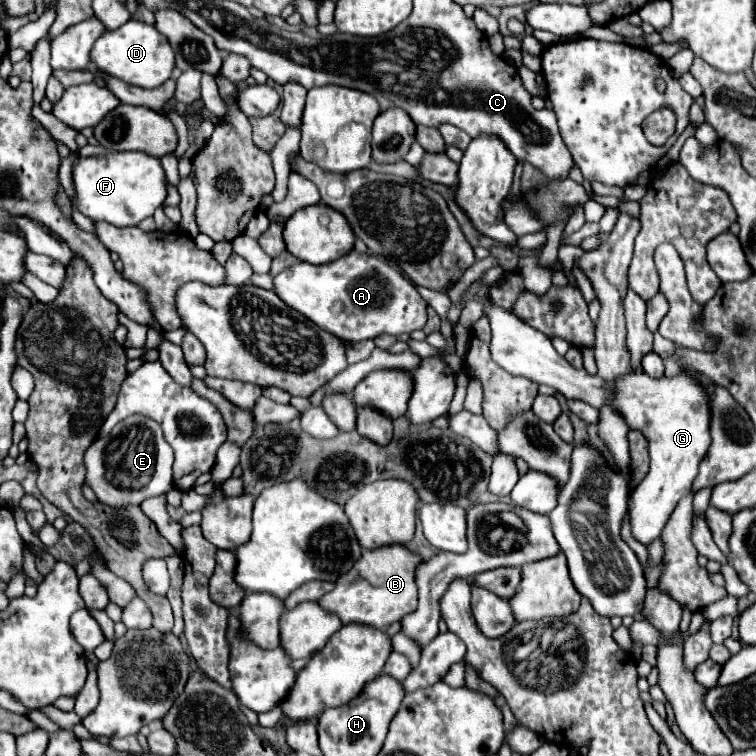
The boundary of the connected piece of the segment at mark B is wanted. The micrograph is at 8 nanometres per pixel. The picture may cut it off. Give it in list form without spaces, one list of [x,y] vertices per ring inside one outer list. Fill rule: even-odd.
[[[388,544],[374,550],[362,550],[360,560],[338,578],[332,592],[320,598],[322,608],[340,616],[344,624],[360,622],[374,628],[388,628],[392,622],[398,622],[400,616],[410,614],[418,604],[416,588],[416,568],[422,564],[422,556],[408,550],[404,544]],[[384,616],[384,618],[370,618]]]

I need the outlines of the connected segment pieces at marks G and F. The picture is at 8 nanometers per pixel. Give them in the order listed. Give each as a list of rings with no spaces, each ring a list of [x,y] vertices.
[[[486,298],[484,314],[490,318],[490,326],[492,326],[492,344],[490,344],[492,358],[506,372],[514,376],[524,376],[538,384],[548,384],[558,392],[562,392],[566,398],[578,398],[594,408],[610,406],[624,418],[630,430],[638,430],[648,440],[650,472],[632,492],[628,500],[628,516],[630,516],[632,536],[640,544],[650,546],[662,534],[678,500],[690,492],[692,480],[696,478],[698,472],[698,464],[704,458],[704,452],[708,450],[710,392],[706,392],[702,384],[688,374],[678,374],[674,378],[662,376],[660,380],[652,380],[646,374],[628,374],[616,378],[614,388],[610,388],[600,376],[570,366],[564,360],[564,356],[560,356],[554,350],[548,336],[528,326],[514,314],[496,308],[490,302],[490,298]]]
[[[108,152],[80,158],[74,166],[74,186],[80,212],[90,220],[104,220],[112,226],[136,226],[154,214],[166,200],[166,176],[158,158],[144,152]]]

